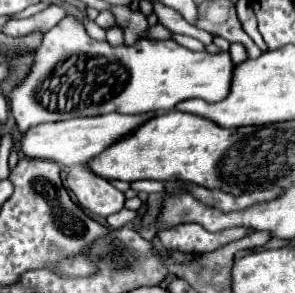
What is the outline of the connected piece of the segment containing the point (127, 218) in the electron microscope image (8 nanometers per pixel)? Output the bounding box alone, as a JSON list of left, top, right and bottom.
[106,208,136,228]

